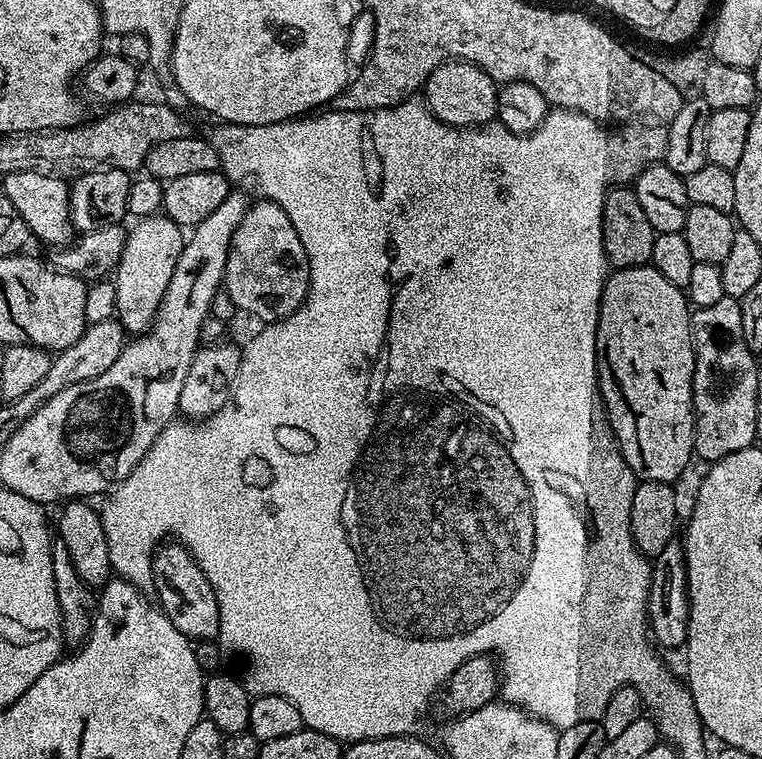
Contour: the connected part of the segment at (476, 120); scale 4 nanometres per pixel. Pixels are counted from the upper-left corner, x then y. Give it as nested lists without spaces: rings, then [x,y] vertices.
[[[449,60],[439,64],[428,75],[422,89],[423,99],[437,119],[452,128],[487,126],[496,120],[497,81],[490,78],[477,64],[466,60]]]

